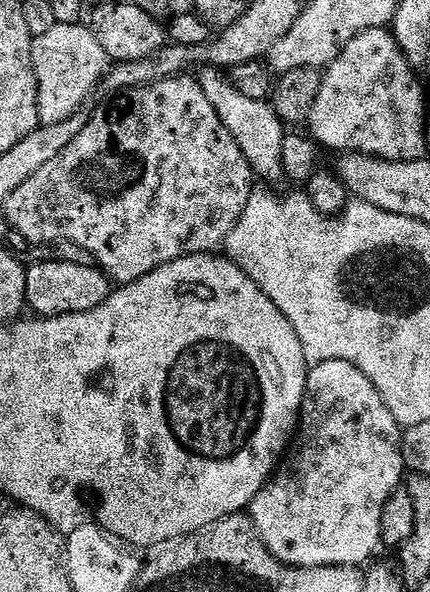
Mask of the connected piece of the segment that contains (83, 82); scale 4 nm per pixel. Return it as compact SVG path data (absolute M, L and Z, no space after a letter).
M60 22L50 24L35 40L34 47L29 47L28 62L36 83L37 117L42 117L43 123L58 124L62 117L81 104L93 88L102 72L104 55L89 25Z

